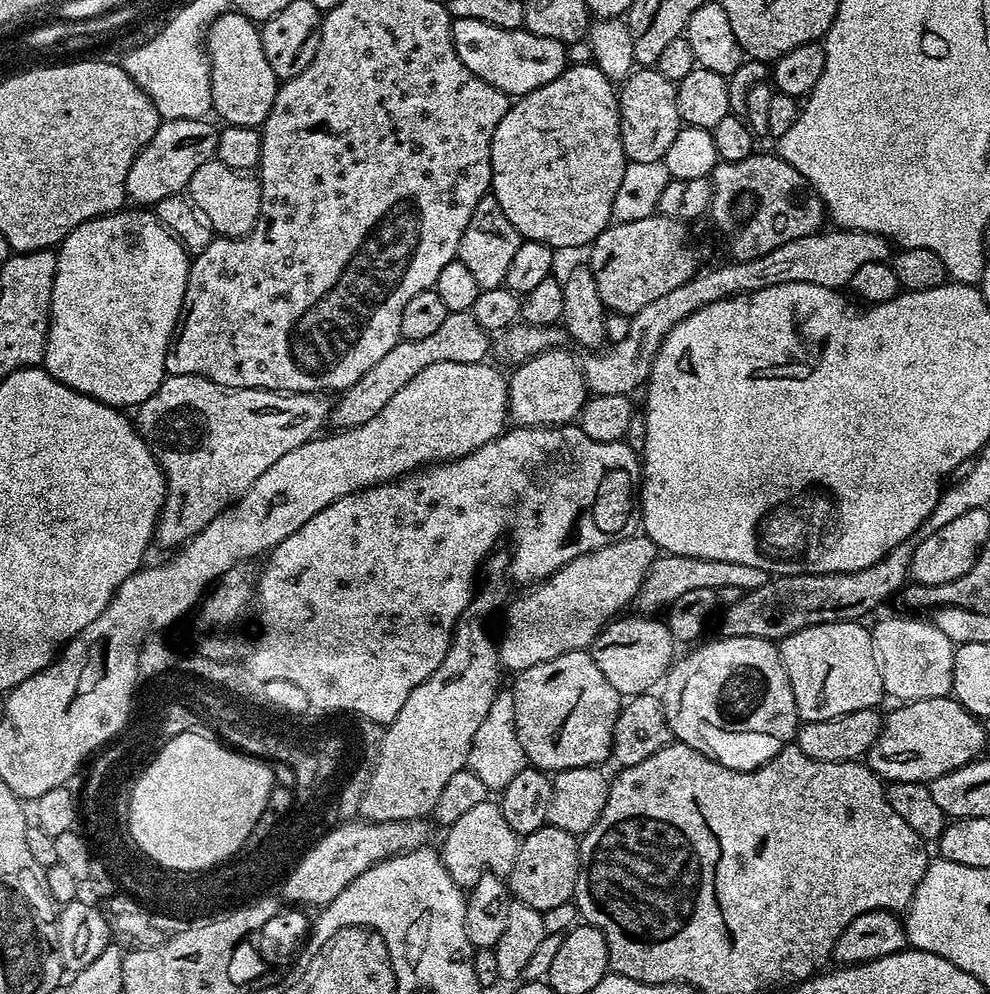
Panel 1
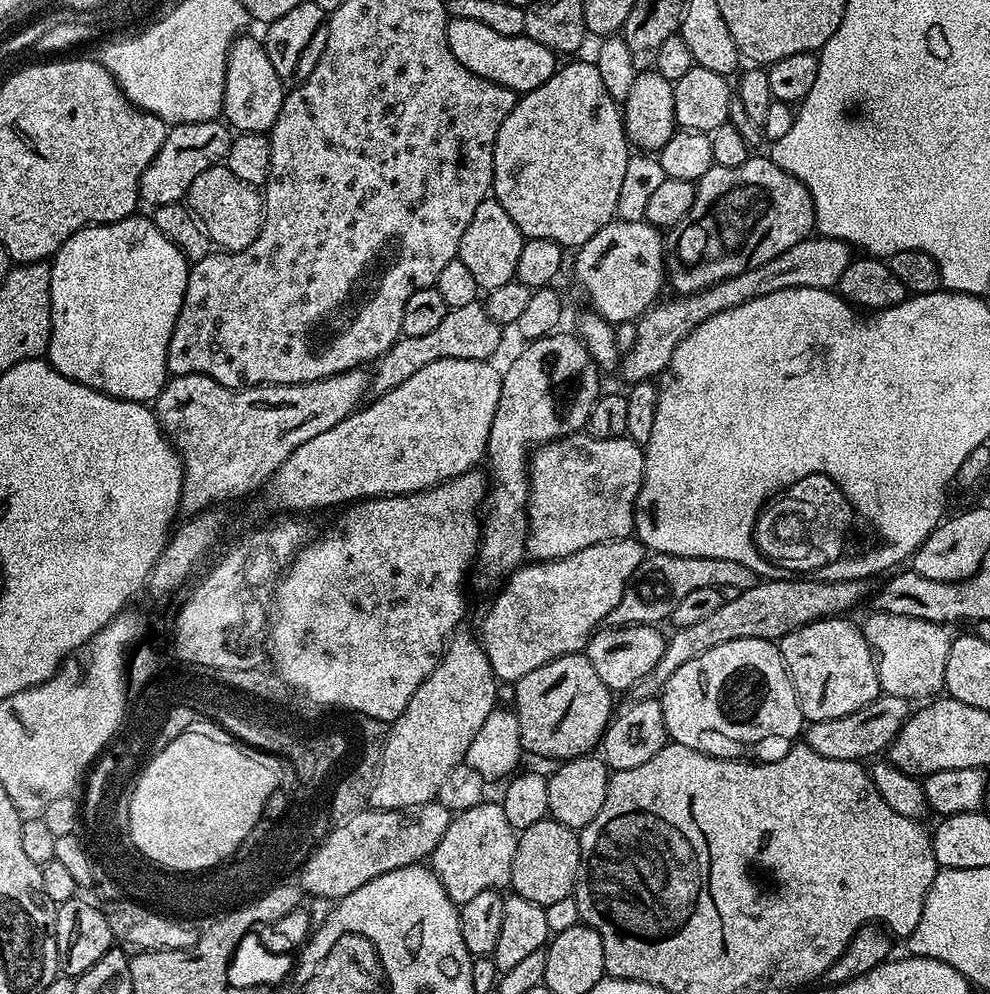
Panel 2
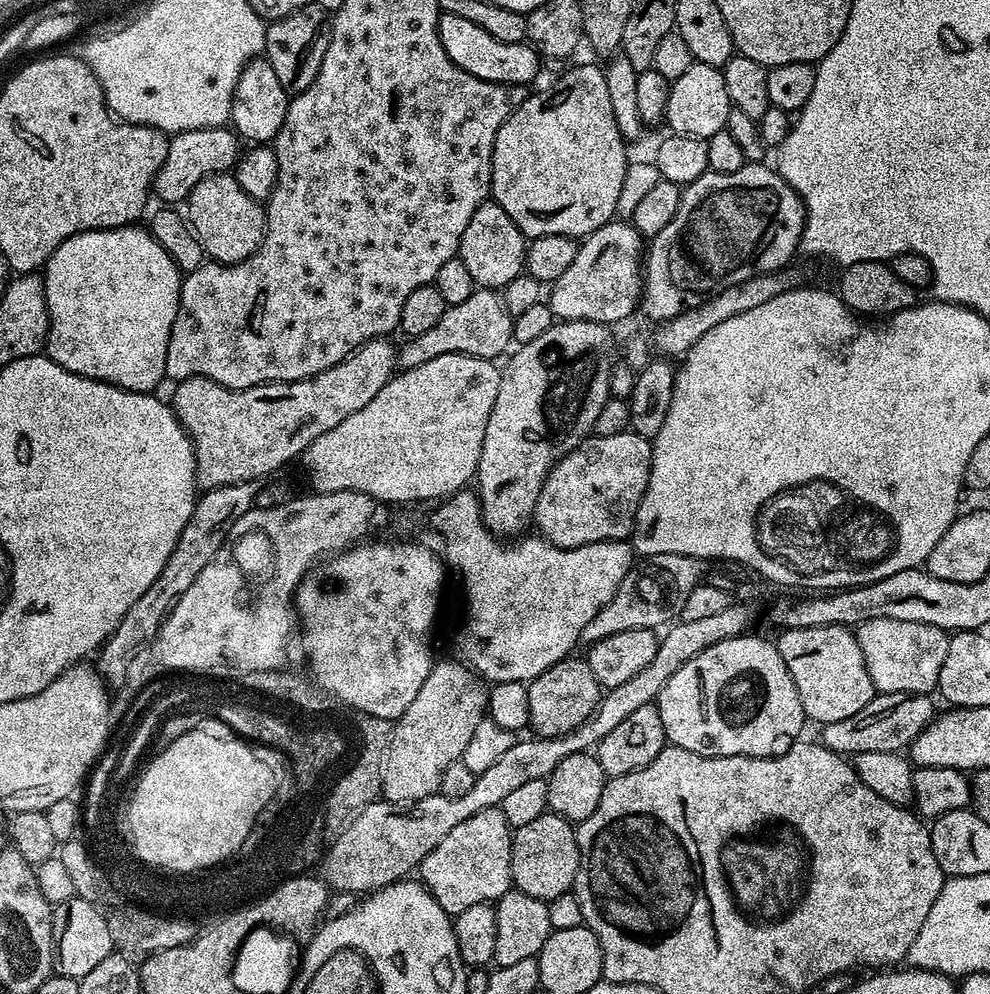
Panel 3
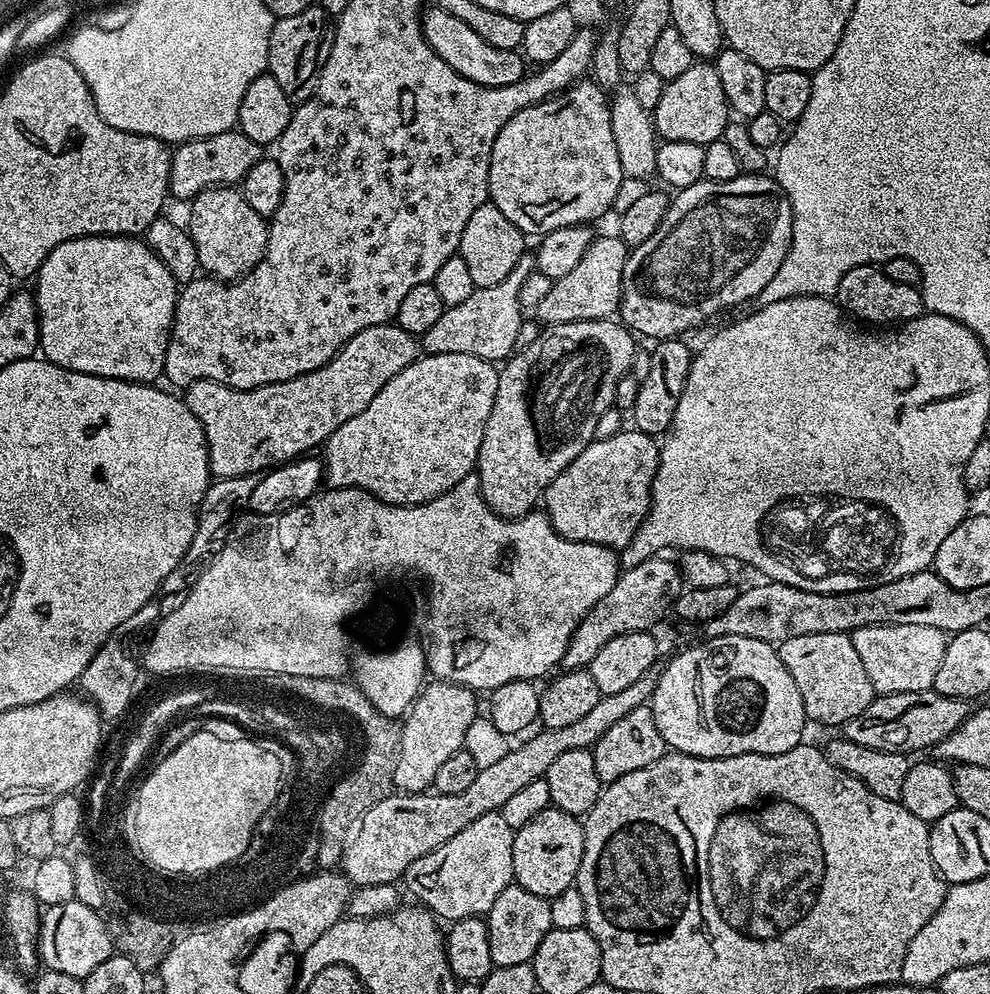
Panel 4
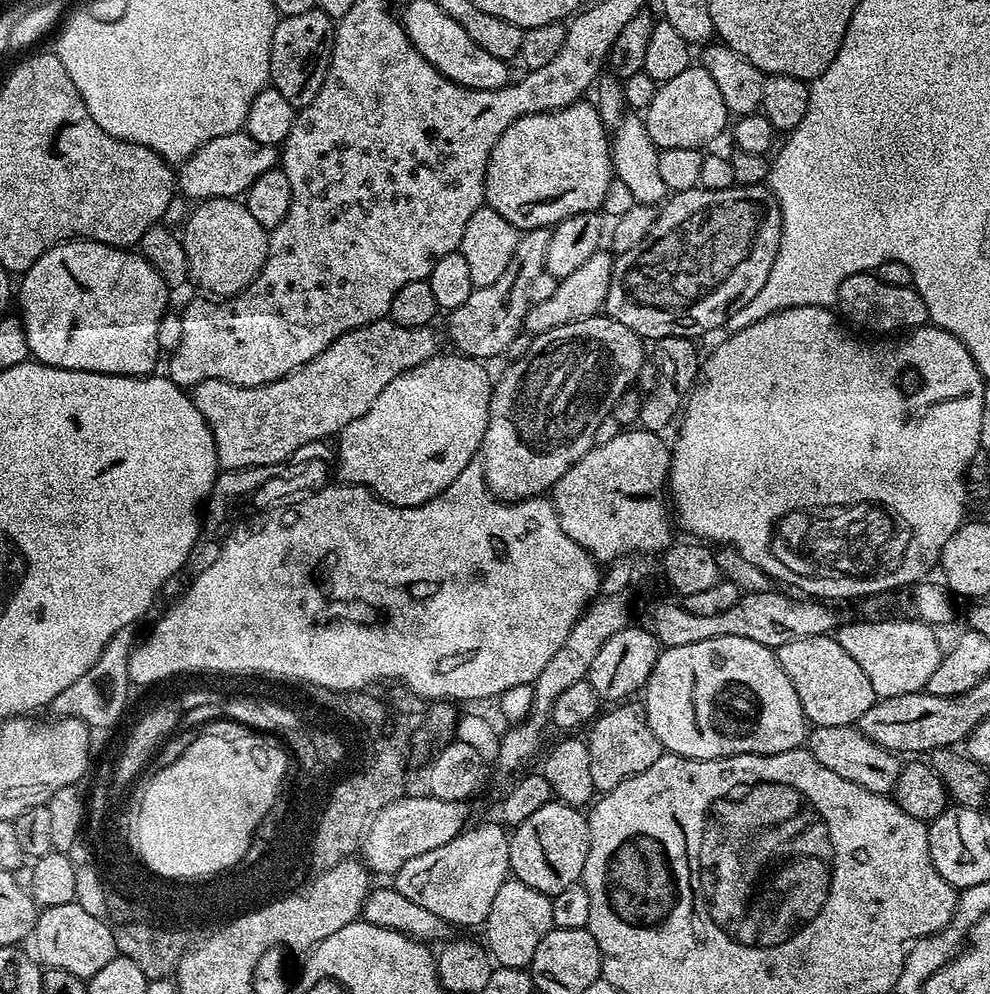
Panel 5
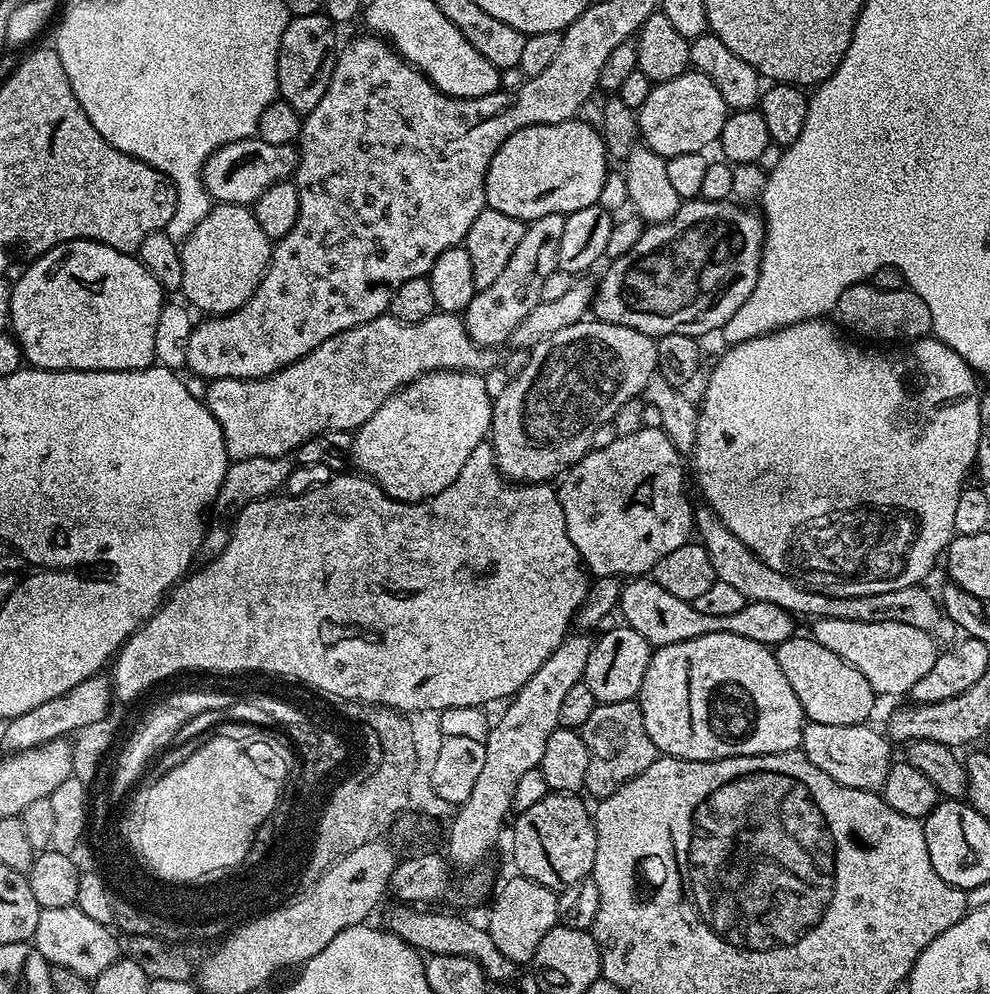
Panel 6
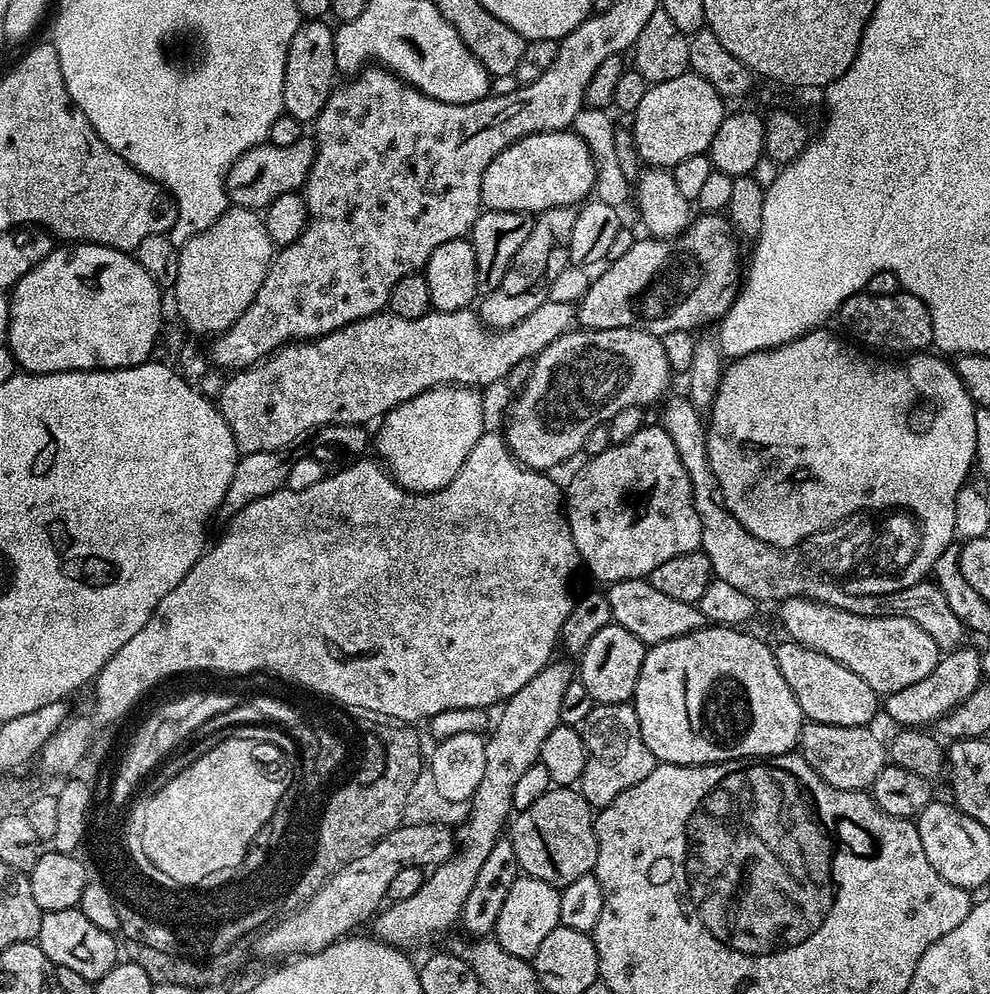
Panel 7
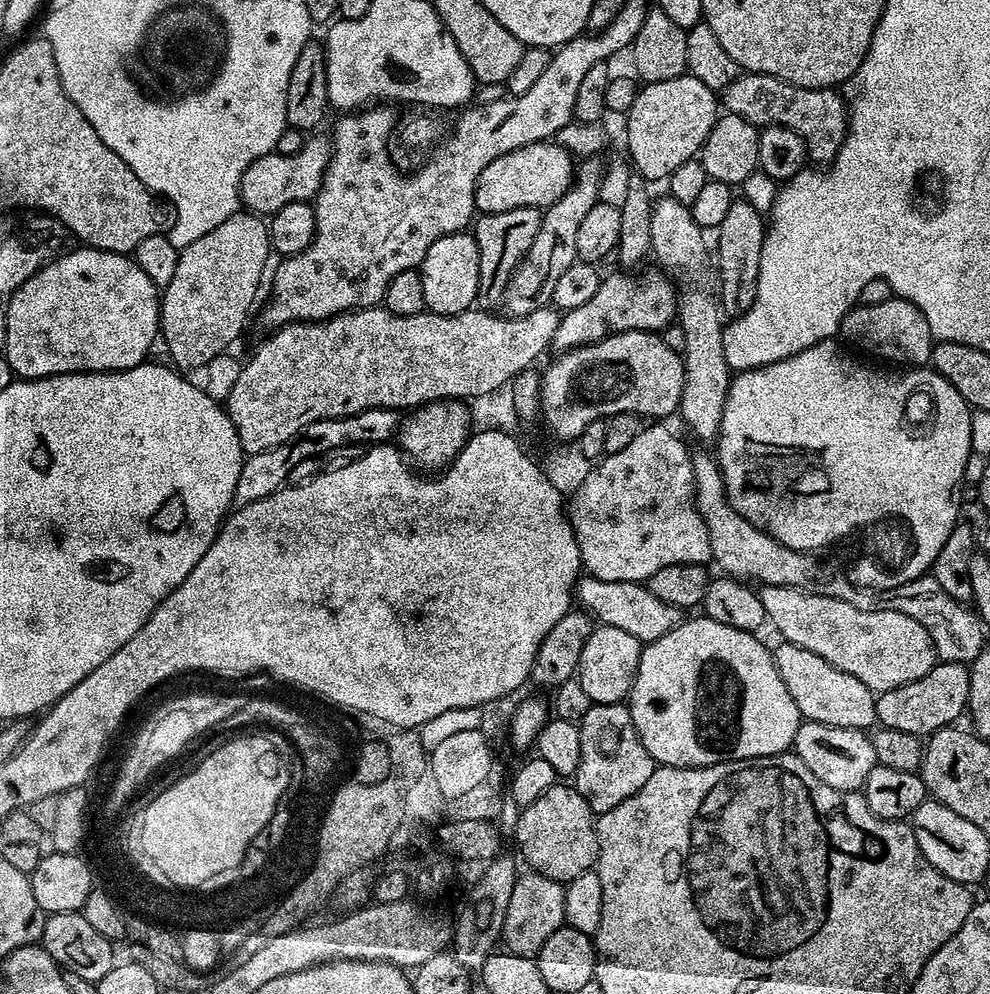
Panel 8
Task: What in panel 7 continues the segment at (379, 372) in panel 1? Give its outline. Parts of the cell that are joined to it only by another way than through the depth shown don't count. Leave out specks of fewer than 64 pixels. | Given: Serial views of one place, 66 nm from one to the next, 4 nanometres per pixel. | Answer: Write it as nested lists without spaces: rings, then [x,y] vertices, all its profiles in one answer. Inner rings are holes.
[[[572,206],[551,208],[533,219],[530,238],[526,238],[518,254],[514,254],[502,282],[490,295],[479,301],[481,304],[480,308],[478,304],[478,315],[487,328],[499,330],[514,326],[522,322],[526,314],[538,310],[538,306],[542,306],[542,302],[548,299],[548,291],[554,278],[558,278],[558,273],[570,262],[570,230],[574,226],[576,214],[577,209]]]

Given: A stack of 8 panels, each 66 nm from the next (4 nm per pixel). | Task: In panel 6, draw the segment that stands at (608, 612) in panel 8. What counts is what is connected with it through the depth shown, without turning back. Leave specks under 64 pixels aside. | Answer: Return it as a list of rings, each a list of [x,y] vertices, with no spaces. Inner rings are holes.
[[[632,578],[625,584],[628,585],[618,592],[619,615],[624,615],[623,623],[638,630],[638,634],[642,634],[642,638],[646,638],[653,649],[674,646],[678,642],[690,642],[690,638],[702,638],[715,632],[738,634],[738,638],[750,638],[750,642],[775,646],[786,642],[798,632],[792,621],[795,620],[793,613],[782,606],[776,606],[774,602],[749,600],[735,614],[714,618],[710,614],[698,614],[693,601],[674,598],[674,594],[662,590],[662,586],[658,586],[658,582],[650,578]]]

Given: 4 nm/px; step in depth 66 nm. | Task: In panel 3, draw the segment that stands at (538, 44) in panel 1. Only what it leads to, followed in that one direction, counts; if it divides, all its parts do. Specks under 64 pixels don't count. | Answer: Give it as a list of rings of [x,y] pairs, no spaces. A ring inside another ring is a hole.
[[[441,12],[440,37],[446,54],[450,54],[450,62],[462,66],[466,74],[474,74],[474,78],[489,80],[495,84],[531,85],[531,80],[540,72],[542,57],[531,44],[525,42],[498,42],[491,34],[486,34],[482,26],[474,26],[467,18],[458,18],[458,14]]]

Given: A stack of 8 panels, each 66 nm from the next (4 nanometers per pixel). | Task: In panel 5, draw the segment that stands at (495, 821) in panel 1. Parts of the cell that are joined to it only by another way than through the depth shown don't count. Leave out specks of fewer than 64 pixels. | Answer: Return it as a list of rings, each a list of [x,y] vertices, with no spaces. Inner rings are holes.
[[[486,822],[474,828],[472,828],[473,826],[467,827],[445,845],[428,850],[417,858],[410,858],[406,862],[406,866],[402,866],[396,871],[394,887],[403,897],[411,900],[413,904],[429,910],[446,924],[479,927],[486,914],[490,912],[491,903],[494,902],[499,887],[505,884],[511,873],[509,833],[501,823],[495,823]]]

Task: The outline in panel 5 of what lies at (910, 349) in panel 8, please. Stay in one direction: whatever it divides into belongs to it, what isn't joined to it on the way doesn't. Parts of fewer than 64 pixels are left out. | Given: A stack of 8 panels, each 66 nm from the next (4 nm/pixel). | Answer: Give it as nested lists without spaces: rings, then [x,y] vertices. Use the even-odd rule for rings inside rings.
[[[859,272],[846,278],[836,295],[836,306],[839,313],[876,334],[890,334],[892,330],[911,330],[923,327],[928,321],[925,299],[918,294],[916,288],[891,286],[878,279],[875,273]]]

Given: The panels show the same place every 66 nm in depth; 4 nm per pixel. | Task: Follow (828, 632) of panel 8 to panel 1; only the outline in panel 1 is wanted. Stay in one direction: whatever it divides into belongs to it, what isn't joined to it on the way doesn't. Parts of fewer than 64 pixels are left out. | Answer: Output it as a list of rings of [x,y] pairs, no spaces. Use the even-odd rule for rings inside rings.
[[[888,616],[876,625],[871,625],[870,631],[876,661],[880,663],[882,686],[889,697],[893,696],[896,702],[911,702],[951,693],[956,648],[950,638],[946,638],[946,634],[942,634],[942,630],[938,630],[929,619]]]

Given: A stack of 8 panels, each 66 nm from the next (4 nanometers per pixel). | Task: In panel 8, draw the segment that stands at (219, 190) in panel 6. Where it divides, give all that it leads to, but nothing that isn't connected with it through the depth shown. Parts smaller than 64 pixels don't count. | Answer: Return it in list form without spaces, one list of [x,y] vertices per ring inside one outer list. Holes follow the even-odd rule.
[[[320,134],[309,135],[297,153],[283,156],[280,152],[271,152],[245,170],[240,183],[240,202],[247,211],[271,218],[282,206],[290,206],[290,202],[315,201],[332,157],[331,139],[327,135],[316,135]]]

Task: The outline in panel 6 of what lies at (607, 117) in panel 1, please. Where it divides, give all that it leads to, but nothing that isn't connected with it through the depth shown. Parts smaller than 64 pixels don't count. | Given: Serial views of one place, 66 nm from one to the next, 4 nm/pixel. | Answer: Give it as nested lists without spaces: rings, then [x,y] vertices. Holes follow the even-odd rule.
[[[579,118],[553,124],[526,126],[522,130],[512,132],[506,142],[494,154],[484,176],[484,199],[487,207],[502,210],[502,214],[510,214],[510,218],[518,218],[531,222],[538,218],[546,218],[546,214],[564,216],[569,212],[577,212],[591,204],[599,204],[603,184],[610,173],[610,157],[604,149],[604,138],[595,127]]]

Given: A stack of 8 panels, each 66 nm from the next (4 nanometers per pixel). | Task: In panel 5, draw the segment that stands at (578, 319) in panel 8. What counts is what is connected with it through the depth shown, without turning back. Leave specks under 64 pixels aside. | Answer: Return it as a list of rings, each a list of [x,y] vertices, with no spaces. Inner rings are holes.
[[[736,184],[726,190],[706,190],[697,186],[685,192],[669,195],[656,213],[656,221],[654,226],[650,226],[650,234],[646,234],[646,238],[642,238],[642,242],[638,242],[638,246],[634,246],[634,250],[626,250],[615,257],[610,278],[610,290],[606,294],[603,311],[610,318],[622,322],[622,326],[630,326],[630,330],[634,330],[648,342],[671,336],[701,338],[700,336],[714,331],[715,328],[723,329],[728,323],[730,314],[742,310],[742,306],[746,306],[750,302],[750,298],[754,298],[754,294],[758,294],[758,290],[762,290],[766,278],[770,278],[770,270],[774,266],[774,258],[778,254],[781,238],[782,210],[778,206],[771,188],[764,184]]]

